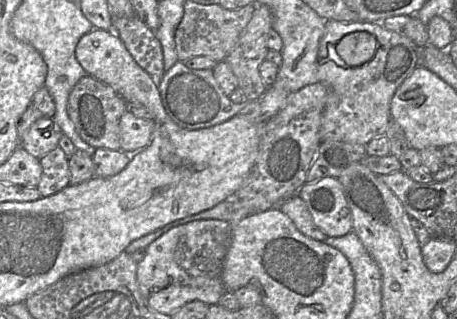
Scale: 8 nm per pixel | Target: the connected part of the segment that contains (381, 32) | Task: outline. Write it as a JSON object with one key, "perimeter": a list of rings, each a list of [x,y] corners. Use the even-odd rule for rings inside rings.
{"perimeter":[[[327,20],[325,31],[320,41],[318,54],[318,79],[319,82],[329,87],[329,94],[322,112],[320,137],[323,140],[337,140],[354,144],[366,145],[373,138],[386,133],[390,118],[390,102],[396,89],[418,66],[418,48],[415,43],[405,36],[386,29],[380,22],[342,22]],[[366,31],[375,36],[377,49],[371,60],[357,66],[350,67],[335,50],[337,43],[347,34]]]}

